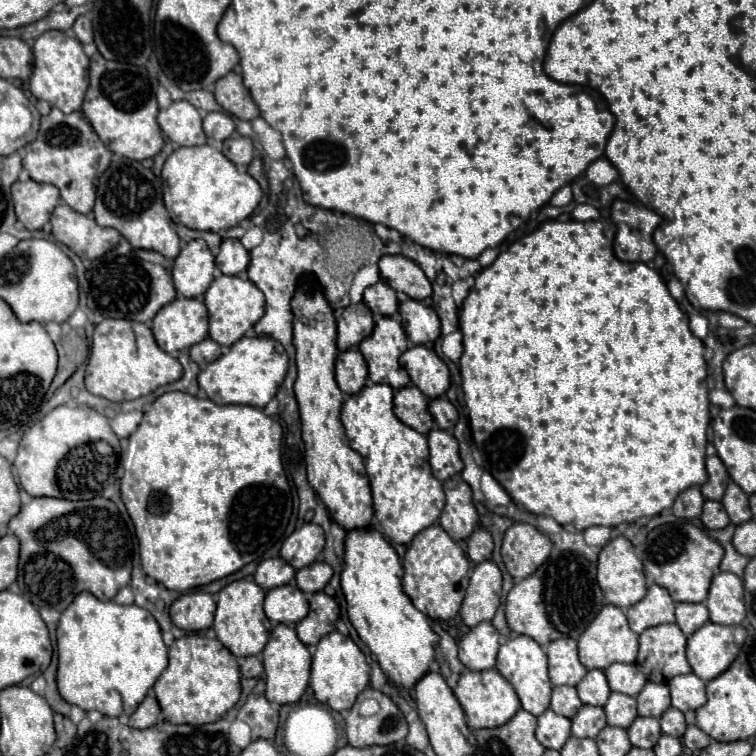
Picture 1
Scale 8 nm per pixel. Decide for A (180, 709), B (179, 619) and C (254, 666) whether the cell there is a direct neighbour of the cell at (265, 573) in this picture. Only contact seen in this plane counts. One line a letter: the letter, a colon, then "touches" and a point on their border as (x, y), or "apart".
A: apart
B: apart
C: apart

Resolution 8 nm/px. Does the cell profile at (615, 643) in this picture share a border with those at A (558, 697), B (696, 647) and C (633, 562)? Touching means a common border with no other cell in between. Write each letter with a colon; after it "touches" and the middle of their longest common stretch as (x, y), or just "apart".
A: apart
B: apart
C: touches (613, 604)

